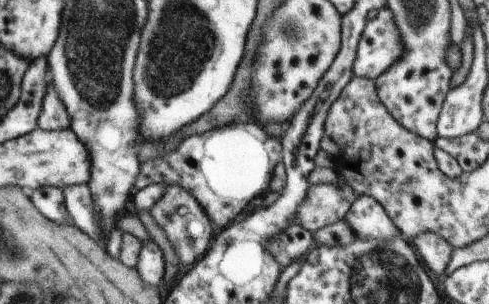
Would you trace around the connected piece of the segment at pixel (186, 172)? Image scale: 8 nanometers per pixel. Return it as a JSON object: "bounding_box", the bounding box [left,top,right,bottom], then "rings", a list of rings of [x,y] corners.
{"bounding_box":[134,123,281,229],"rings":[[[254,123],[228,124],[217,129],[209,129],[202,134],[185,138],[178,147],[161,159],[145,161],[141,172],[134,181],[136,190],[151,184],[178,185],[191,194],[210,222],[217,228],[224,229],[230,224],[246,204],[269,188],[273,176],[273,168],[281,162],[281,142],[266,135],[265,131]]]}

